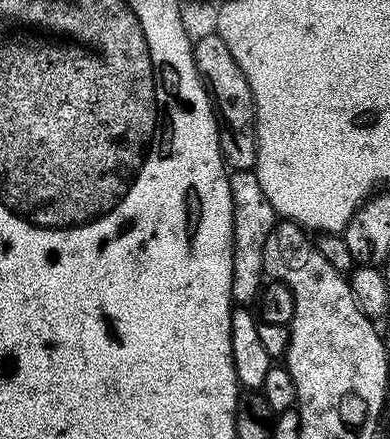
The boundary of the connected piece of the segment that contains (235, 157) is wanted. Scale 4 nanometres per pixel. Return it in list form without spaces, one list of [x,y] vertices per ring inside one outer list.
[[[218,33],[203,35],[194,40],[191,52],[195,58],[195,68],[199,79],[203,83],[208,95],[211,97],[211,105],[215,109],[215,123],[219,126],[219,148],[223,154],[223,162],[232,172],[252,170],[257,161],[257,129],[255,128],[255,98],[249,89],[249,81],[245,81],[245,73],[241,73],[241,65],[229,53],[229,45]]]

